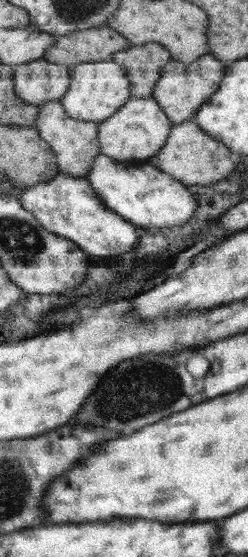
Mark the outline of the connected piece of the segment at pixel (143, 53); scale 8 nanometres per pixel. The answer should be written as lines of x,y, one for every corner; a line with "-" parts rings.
152,41
144,45
132,45
125,51
118,51
112,57
115,63
126,69
133,98
151,98
153,88
169,63
170,51
160,43

